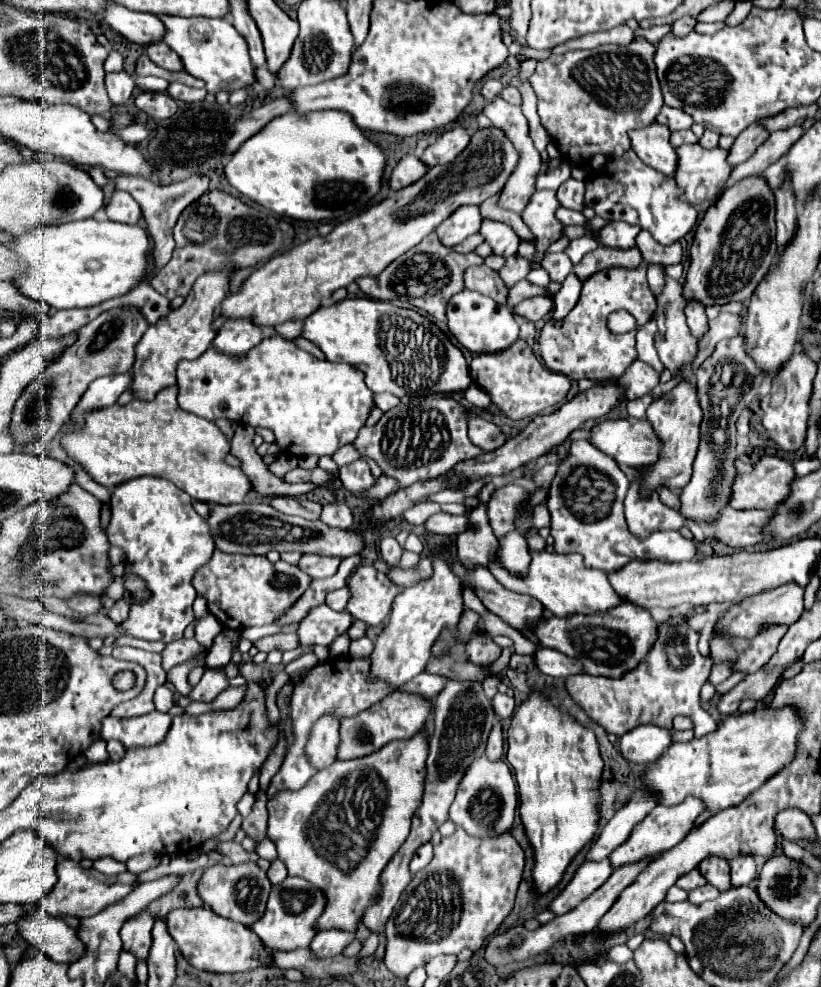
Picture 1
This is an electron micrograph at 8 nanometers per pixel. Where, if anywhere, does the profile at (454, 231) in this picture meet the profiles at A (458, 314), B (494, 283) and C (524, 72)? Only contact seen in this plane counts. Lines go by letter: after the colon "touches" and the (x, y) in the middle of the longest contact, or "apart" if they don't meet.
A: apart
B: apart
C: apart

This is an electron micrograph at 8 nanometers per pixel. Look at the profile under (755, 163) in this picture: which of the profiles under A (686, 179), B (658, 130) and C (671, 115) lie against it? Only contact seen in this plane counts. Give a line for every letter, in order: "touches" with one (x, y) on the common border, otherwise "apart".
A: touches (729, 176)
B: apart
C: apart

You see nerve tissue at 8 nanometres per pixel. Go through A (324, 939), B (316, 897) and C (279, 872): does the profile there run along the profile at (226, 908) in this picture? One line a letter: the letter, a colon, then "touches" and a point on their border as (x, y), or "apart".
A: apart
B: touches (265, 908)
C: touches (268, 878)

